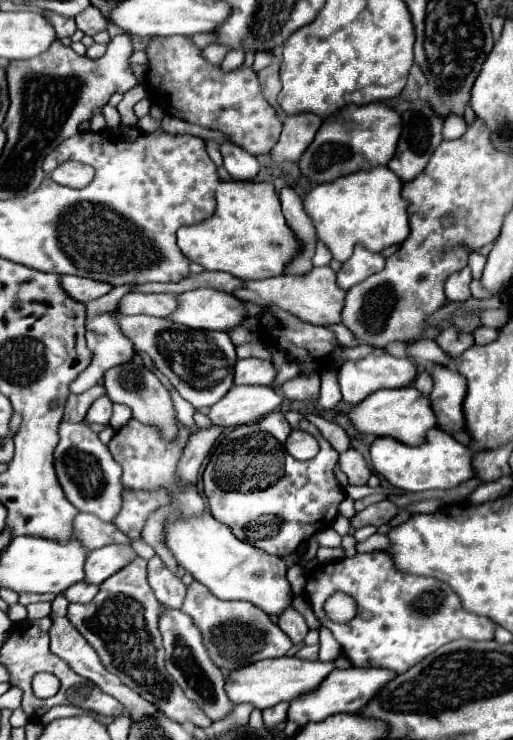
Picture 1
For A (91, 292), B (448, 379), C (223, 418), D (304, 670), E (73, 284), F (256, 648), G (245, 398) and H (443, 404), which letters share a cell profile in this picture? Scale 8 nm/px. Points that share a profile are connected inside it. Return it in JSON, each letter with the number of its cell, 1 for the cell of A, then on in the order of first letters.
{"A":1,"B":2,"C":3,"D":4,"E":1,"F":5,"G":3,"H":2}

